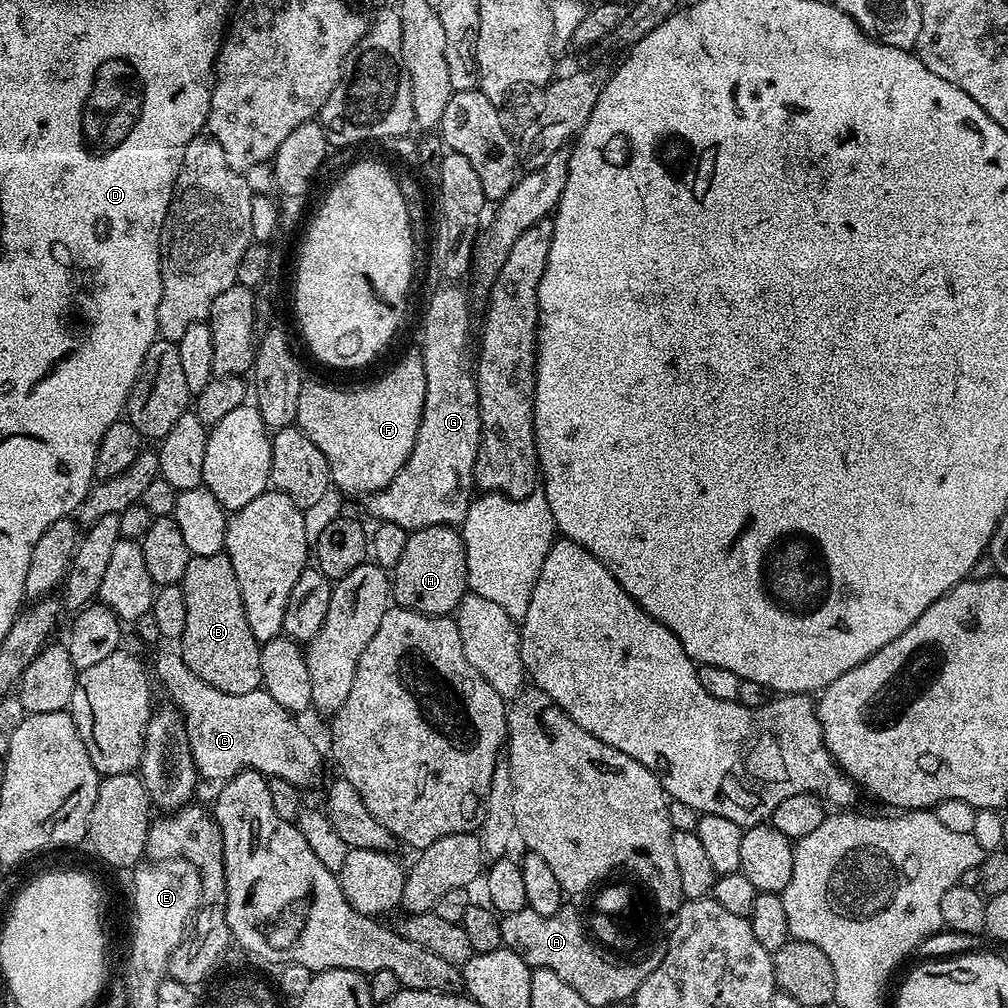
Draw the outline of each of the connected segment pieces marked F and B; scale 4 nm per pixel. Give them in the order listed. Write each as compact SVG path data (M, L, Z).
M418 354L404 356L385 376L373 384L361 388L335 388L332 384L306 382L298 394L296 424L326 454L326 462L332 471L332 483L348 496L364 496L382 491L402 470L410 458L418 438L418 426L422 422L422 410L426 402L426 370Z
M224 552L194 556L186 566L186 574L182 581L186 594L186 630L178 641L178 651L184 665L202 682L214 686L214 690L222 690L226 694L250 694L261 691L262 666L260 665L261 641L250 634L250 622L246 622L246 610L242 606L242 590L238 586L238 574L234 574L234 566Z

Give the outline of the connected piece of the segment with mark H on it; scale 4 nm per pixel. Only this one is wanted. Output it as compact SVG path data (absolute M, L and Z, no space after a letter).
M427 524L424 528L409 531L402 558L390 572L391 599L399 607L420 612L424 616L446 616L455 613L460 599L468 592L468 571L464 537L451 524Z

